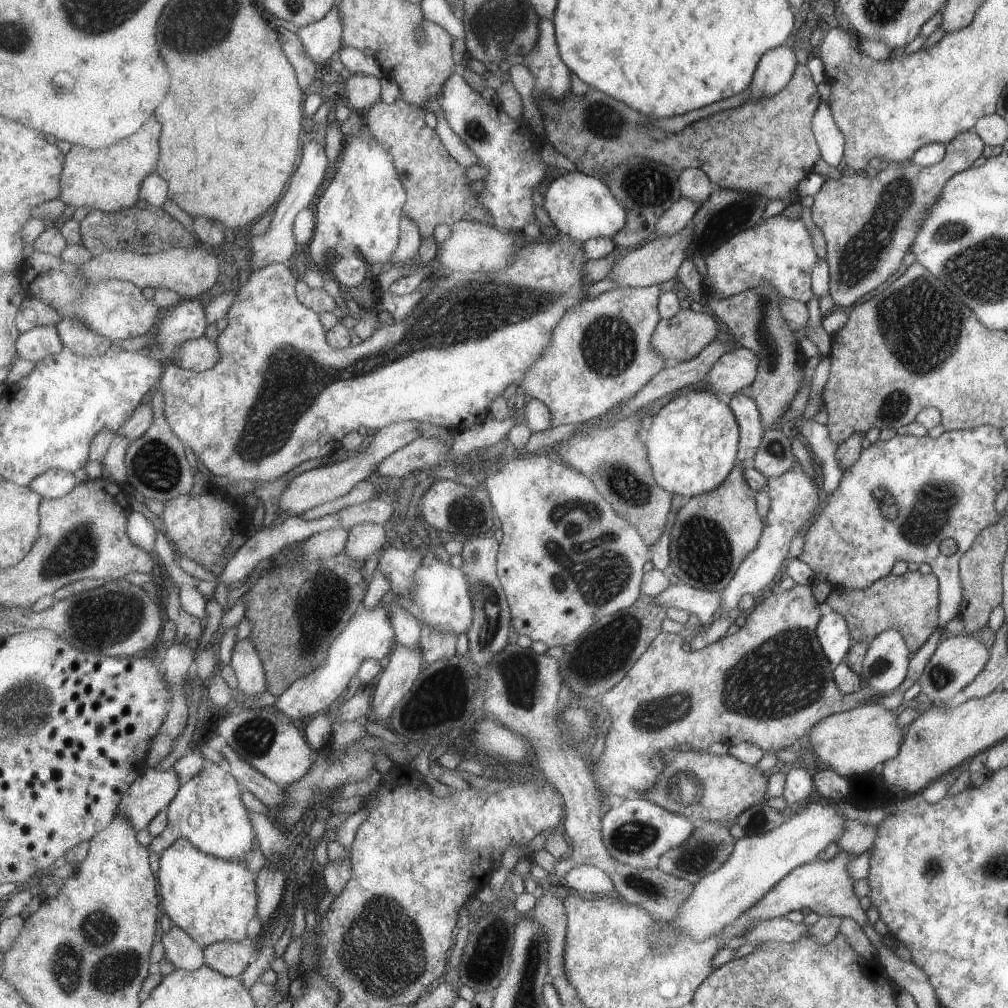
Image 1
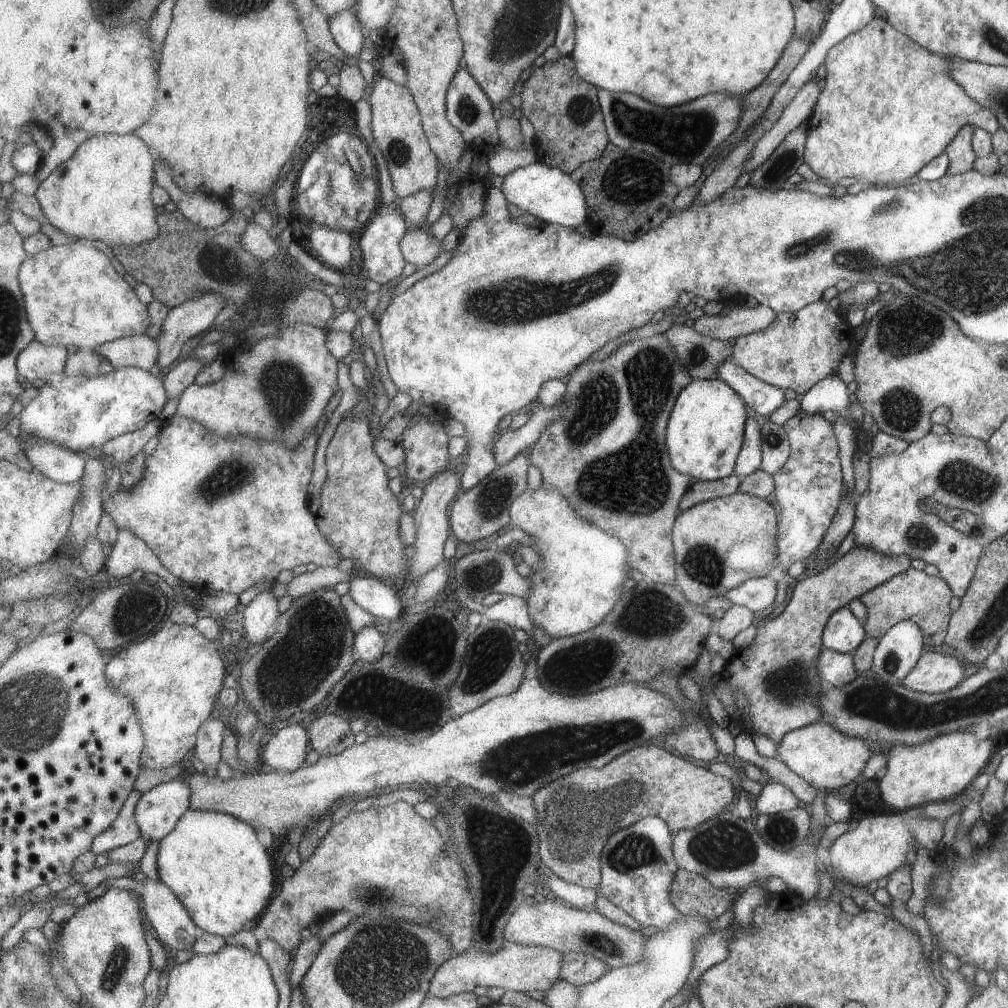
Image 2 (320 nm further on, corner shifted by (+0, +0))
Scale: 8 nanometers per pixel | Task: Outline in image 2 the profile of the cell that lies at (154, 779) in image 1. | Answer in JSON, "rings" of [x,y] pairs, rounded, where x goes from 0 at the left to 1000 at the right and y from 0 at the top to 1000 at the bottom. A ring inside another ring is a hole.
{"rings":[[[134,782],[133,786],[126,793],[125,798],[122,799],[121,806],[116,811],[116,813],[112,815],[108,822],[93,833],[91,844],[96,849],[100,849],[102,845],[107,847],[108,844],[134,835],[141,829],[141,823],[138,821],[137,813],[134,810],[141,788],[140,785]]]}

